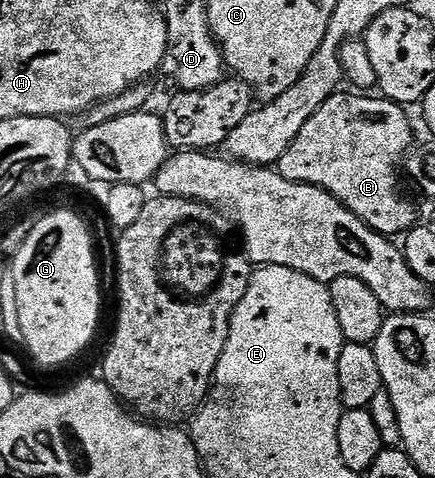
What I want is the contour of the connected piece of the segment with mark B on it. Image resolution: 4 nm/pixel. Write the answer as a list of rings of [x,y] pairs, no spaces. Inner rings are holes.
[[[339,92],[329,98],[318,109],[316,116],[304,124],[304,129],[296,140],[280,156],[276,164],[279,174],[288,180],[308,184],[328,192],[340,204],[344,204],[356,215],[365,226],[375,230],[378,234],[387,236],[405,235],[406,231],[413,230],[416,225],[414,206],[402,195],[398,187],[398,170],[403,169],[404,163],[411,153],[410,145],[414,142],[414,134],[410,131],[410,122],[406,119],[407,111],[397,102],[389,102],[381,96],[359,96],[357,93]]]

